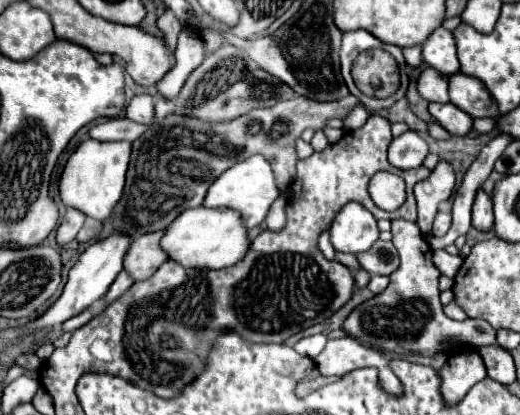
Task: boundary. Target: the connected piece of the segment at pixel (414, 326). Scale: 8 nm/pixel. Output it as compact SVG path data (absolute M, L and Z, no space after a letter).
M393 219L391 221L393 245L399 251L401 265L395 273L391 273L391 283L387 291L375 295L373 299L361 303L343 323L343 329L357 337L363 343L373 345L375 349L387 353L419 353L419 355L435 355L441 351L441 345L449 337L457 337L467 345L493 345L495 329L483 319L467 319L455 321L443 313L443 305L439 301L439 271L431 261L431 247L423 239L419 227L413 221Z

